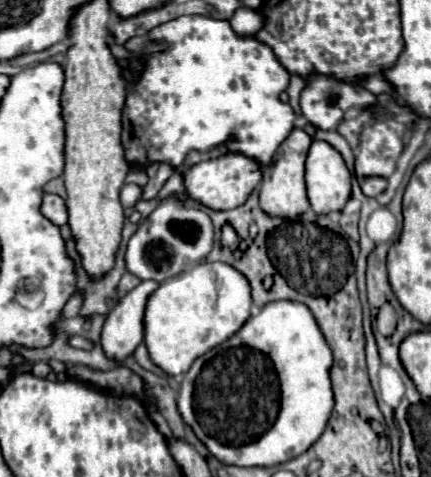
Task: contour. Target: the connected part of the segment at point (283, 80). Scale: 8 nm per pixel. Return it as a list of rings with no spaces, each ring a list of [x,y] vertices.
[[[181,16],[151,30],[149,38],[167,42],[167,50],[147,56],[139,82],[131,80],[121,62],[129,82],[121,136],[129,164],[171,162],[177,168],[189,150],[207,152],[225,142],[231,152],[255,158],[265,168],[289,132],[308,124],[279,98],[289,86],[289,74],[273,50],[253,36],[237,36],[227,20]]]

